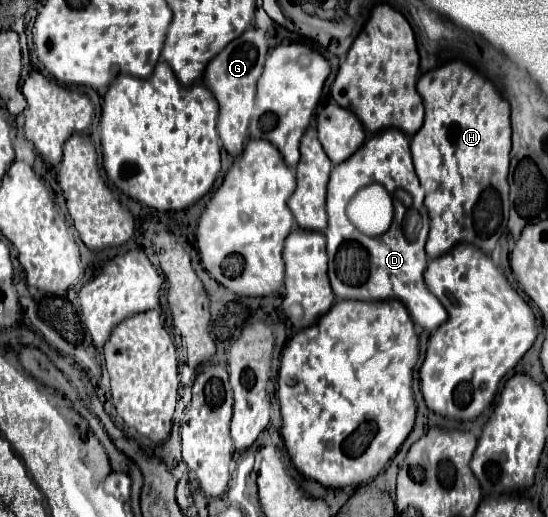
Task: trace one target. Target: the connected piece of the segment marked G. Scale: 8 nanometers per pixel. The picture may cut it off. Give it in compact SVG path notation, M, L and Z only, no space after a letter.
M250 26L238 40L232 40L208 66L206 66L206 86L212 90L220 104L220 116L218 116L218 134L222 138L222 144L228 154L238 156L244 148L246 136L248 136L248 122L256 104L256 84L262 76L262 68L268 56L268 44L266 34Z

